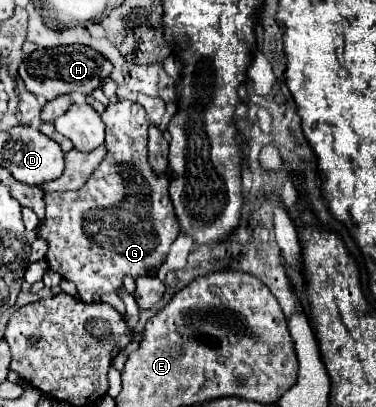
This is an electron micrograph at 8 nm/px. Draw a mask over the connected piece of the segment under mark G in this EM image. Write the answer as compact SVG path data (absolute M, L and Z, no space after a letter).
M117 102L109 104L101 114L101 120L107 130L105 146L107 158L97 166L97 170L89 176L83 188L75 192L55 192L45 196L45 224L37 234L45 238L49 244L45 260L51 270L59 272L65 280L71 280L77 286L77 294L83 302L93 302L93 296L101 296L107 292L115 292L125 276L145 276L151 270L159 268L169 254L171 244L181 232L177 222L171 196L169 196L169 172L155 174L147 156L147 128L149 118L145 108L135 102Z

